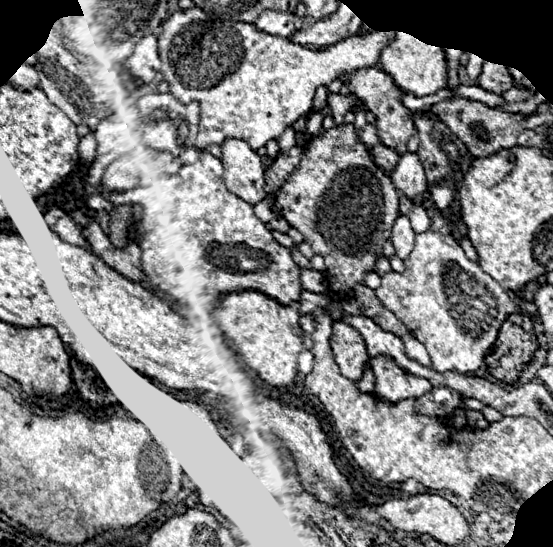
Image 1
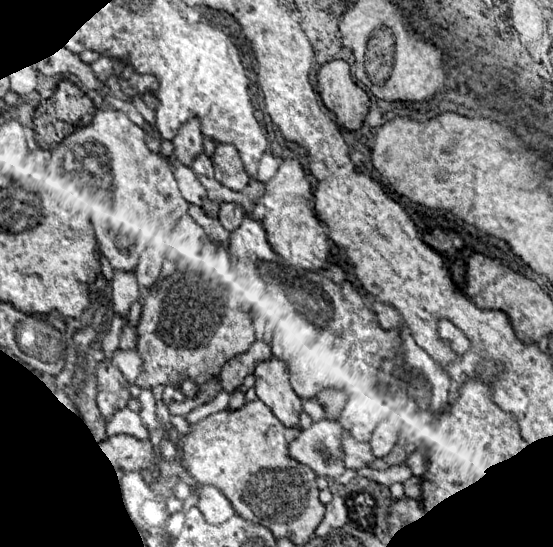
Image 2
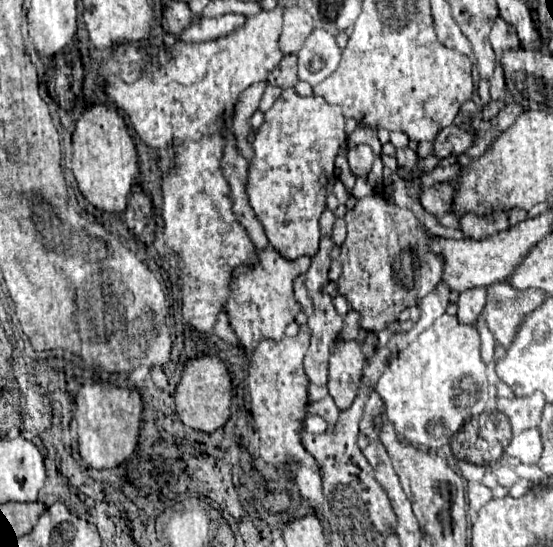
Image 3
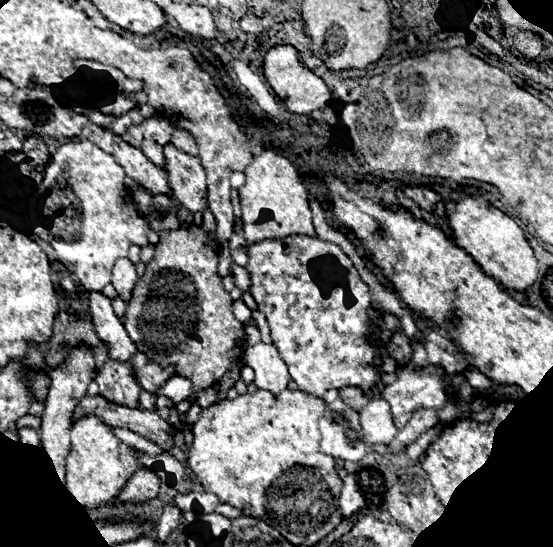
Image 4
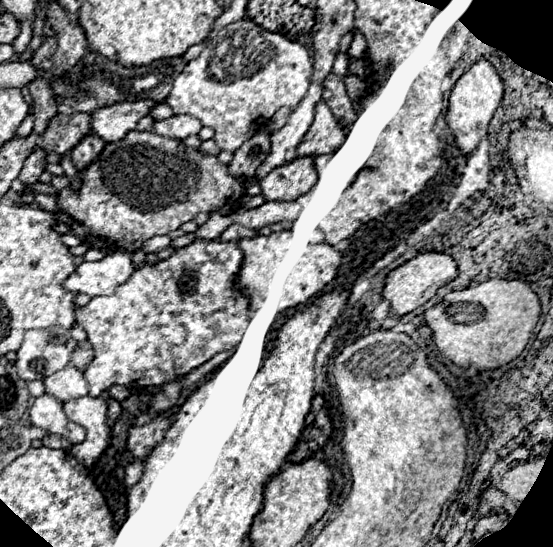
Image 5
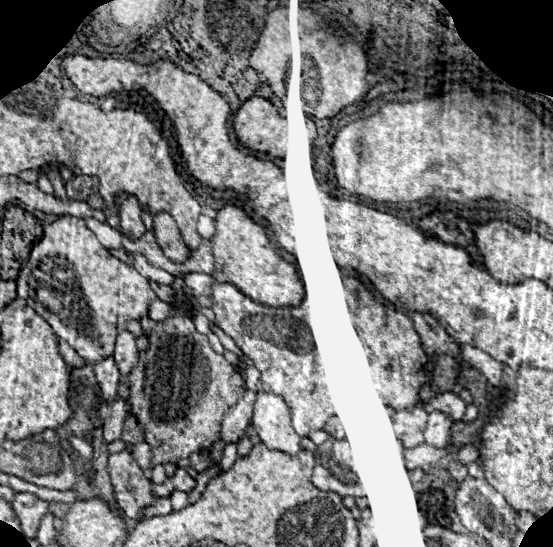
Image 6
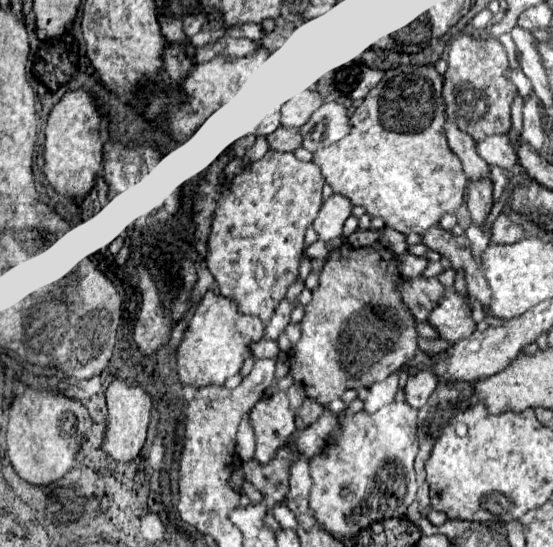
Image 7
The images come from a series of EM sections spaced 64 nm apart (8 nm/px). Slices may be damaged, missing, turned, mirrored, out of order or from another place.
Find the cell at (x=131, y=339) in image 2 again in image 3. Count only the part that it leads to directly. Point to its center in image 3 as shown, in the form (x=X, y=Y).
(x=436, y=200)

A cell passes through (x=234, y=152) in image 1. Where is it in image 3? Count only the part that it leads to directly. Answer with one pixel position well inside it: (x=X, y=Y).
(x=361, y=157)

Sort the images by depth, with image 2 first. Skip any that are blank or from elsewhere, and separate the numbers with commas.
2, 6, 1, 5, 4, 7, 3

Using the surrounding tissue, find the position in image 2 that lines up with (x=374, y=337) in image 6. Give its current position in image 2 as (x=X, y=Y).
(x=343, y=315)

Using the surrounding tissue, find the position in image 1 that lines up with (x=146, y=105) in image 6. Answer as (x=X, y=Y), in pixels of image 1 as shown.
(x=372, y=482)

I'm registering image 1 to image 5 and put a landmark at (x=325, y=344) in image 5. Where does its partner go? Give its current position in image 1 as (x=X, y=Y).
(x=205, y=395)

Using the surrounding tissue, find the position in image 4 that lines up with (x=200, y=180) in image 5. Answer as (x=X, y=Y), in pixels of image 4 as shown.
(x=178, y=272)

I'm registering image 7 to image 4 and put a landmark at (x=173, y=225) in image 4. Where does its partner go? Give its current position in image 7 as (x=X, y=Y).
(x=315, y=395)

